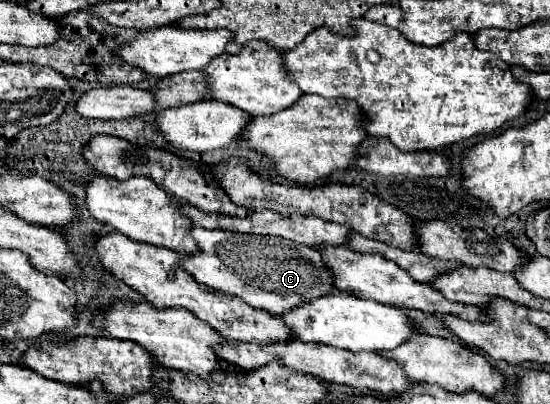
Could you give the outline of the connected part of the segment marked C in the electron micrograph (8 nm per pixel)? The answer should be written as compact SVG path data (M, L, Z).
M193 226L189 232L193 234L199 252L185 256L181 260L181 268L193 274L197 282L213 290L235 294L253 308L279 314L303 300L323 296L333 288L331 274L323 268L319 252L311 246L289 242L285 238L207 230L199 226Z

